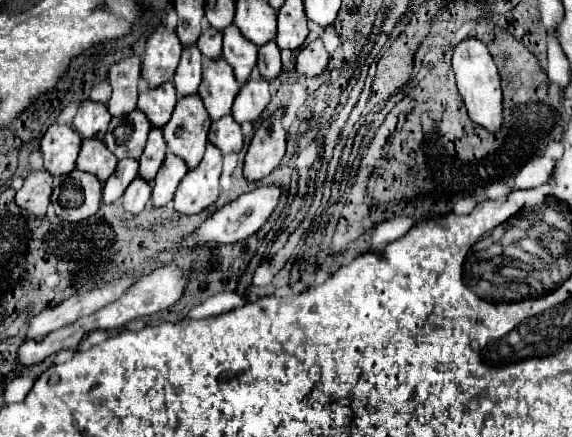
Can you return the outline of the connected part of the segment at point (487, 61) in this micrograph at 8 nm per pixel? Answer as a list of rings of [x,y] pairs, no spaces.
[[[465,39],[459,45],[455,45],[453,53],[453,73],[457,79],[459,93],[465,101],[465,107],[469,111],[469,117],[483,125],[489,131],[497,131],[503,121],[503,105],[501,105],[501,79],[499,71],[493,63],[493,57],[489,55],[487,47],[477,39]]]

